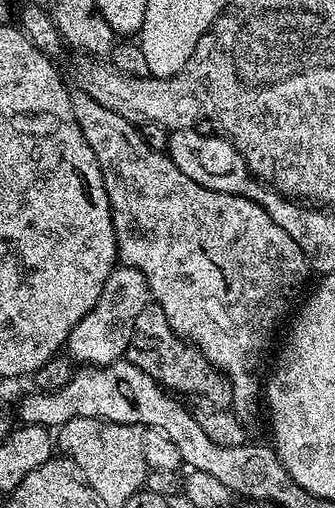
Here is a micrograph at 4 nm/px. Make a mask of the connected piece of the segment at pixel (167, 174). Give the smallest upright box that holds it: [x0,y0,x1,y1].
[71,90,310,418]

